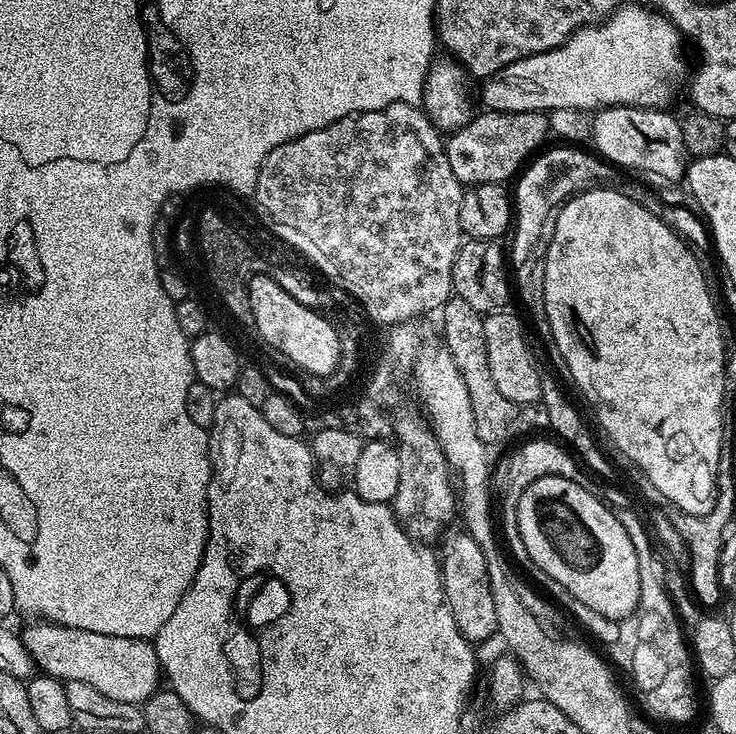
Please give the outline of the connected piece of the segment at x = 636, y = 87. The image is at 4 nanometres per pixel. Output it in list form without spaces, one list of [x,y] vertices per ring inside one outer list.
[[[625,3],[599,24],[580,28],[562,46],[542,54],[527,56],[514,62],[483,81],[478,100],[490,112],[542,112],[549,113],[563,108],[577,108],[579,112],[595,113],[601,108],[658,108],[669,107],[676,92],[675,78],[683,70],[680,61],[680,31],[667,16],[645,8],[643,3]]]

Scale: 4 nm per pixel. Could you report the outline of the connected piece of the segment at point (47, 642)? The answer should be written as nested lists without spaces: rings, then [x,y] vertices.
[[[41,619],[28,623],[32,624],[25,626],[22,639],[33,665],[45,676],[52,676],[55,680],[65,682],[69,680],[86,682],[89,686],[94,686],[94,690],[106,694],[106,698],[114,698],[114,702],[126,702],[137,706],[143,705],[144,701],[149,700],[161,687],[162,669],[155,643],[138,638],[118,638],[110,634],[94,634],[94,630],[78,630]]]

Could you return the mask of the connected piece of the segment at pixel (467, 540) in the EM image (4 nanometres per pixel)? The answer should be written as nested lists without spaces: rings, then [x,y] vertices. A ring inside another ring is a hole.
[[[464,530],[446,536],[443,537],[444,556],[442,552],[440,577],[444,583],[444,597],[450,606],[450,614],[454,614],[454,622],[466,639],[479,642],[491,636],[493,638],[497,635],[497,624],[493,595],[490,592],[490,575],[487,573],[482,547]]]

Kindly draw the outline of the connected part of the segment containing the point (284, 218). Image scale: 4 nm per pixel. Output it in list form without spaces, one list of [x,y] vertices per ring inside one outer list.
[[[391,104],[378,112],[355,112],[352,116],[342,118],[322,130],[314,130],[270,150],[270,154],[262,162],[258,182],[254,193],[254,201],[264,211],[264,216],[276,227],[276,232],[292,248],[297,248],[308,260],[316,264],[324,264],[320,272],[329,276],[336,284],[341,284],[343,291],[356,301],[366,313],[367,319],[380,324],[400,324],[403,320],[412,320],[419,312],[428,312],[431,308],[439,309],[453,295],[452,267],[462,243],[460,231],[460,211],[465,185],[454,178],[454,170],[450,170],[450,162],[444,153],[445,141],[441,133],[428,120],[423,107],[414,104]]]

